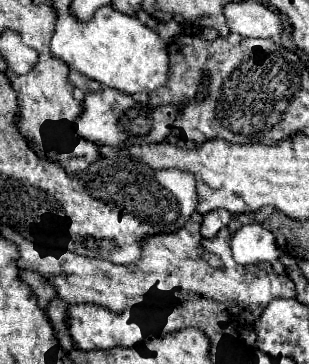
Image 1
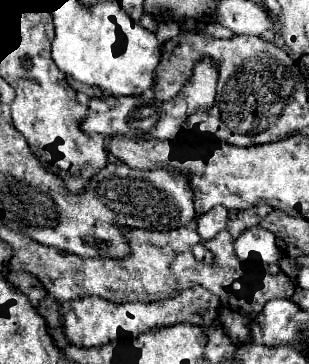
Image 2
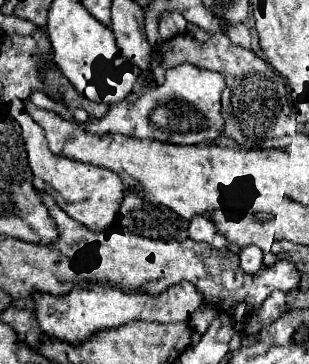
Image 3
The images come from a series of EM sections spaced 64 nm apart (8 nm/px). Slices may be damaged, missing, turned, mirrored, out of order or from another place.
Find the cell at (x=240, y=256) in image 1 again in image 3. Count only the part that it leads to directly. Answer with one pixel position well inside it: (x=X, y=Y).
(x=251, y=259)

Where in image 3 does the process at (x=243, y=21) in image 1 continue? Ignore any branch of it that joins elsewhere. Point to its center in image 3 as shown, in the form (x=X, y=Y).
(x=166, y=0)

